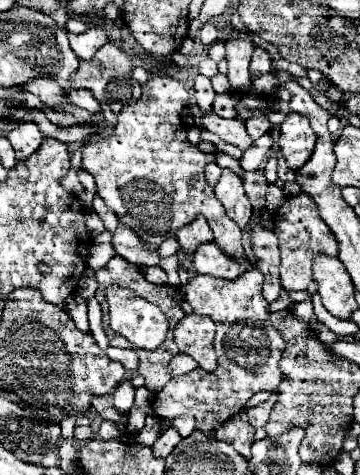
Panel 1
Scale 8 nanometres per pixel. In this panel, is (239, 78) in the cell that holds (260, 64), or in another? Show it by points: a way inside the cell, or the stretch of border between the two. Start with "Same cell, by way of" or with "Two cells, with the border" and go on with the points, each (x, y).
Two cells, with the border (251, 75), (249, 71), (249, 65), (256, 47)

